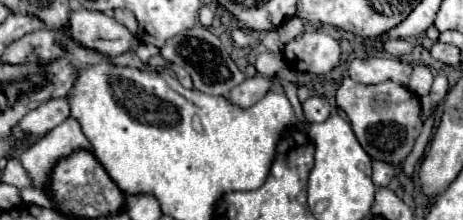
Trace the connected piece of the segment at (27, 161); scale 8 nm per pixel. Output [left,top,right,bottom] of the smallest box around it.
[20,117,92,193]

